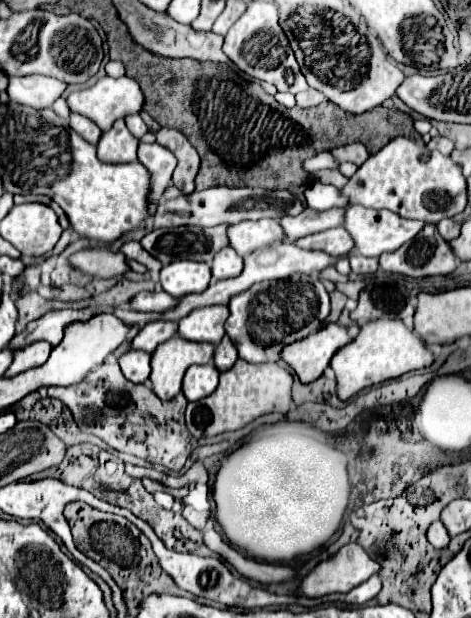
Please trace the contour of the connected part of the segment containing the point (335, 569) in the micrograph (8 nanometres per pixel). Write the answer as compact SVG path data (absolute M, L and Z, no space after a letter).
M347 543L301 581L301 593L307 597L347 593L379 571L381 563L371 559L359 543Z

